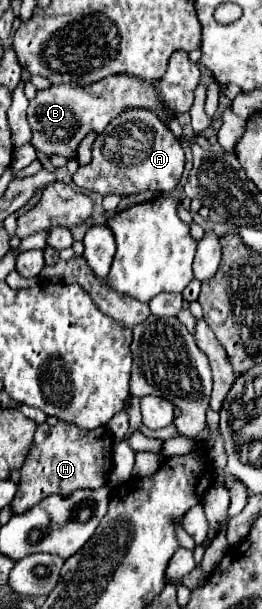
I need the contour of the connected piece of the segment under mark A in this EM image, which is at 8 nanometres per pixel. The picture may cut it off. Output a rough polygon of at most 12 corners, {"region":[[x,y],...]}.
{"region":[[146,108],[96,136],[74,184],[120,198],[172,192],[184,148]]}

